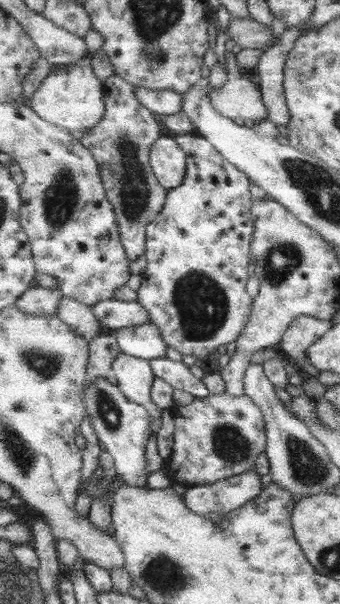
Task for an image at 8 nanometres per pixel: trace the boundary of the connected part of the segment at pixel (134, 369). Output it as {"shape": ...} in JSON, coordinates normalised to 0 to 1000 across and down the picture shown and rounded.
{"shape":[[[356,583],[335,594],[326,619],[344,626],[341,634],[374,659],[426,672],[453,702],[465,702],[479,677],[444,661],[444,641],[459,623],[441,598]]]}

